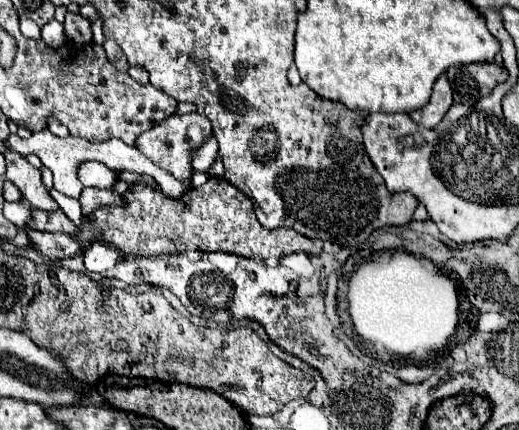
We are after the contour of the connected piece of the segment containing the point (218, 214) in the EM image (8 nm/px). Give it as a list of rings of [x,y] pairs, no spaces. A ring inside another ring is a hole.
[[[209,177],[205,185],[189,189],[179,199],[169,199],[159,189],[135,183],[133,191],[123,195],[123,199],[127,203],[125,209],[101,207],[89,221],[83,219],[81,233],[77,237],[31,229],[27,229],[27,237],[31,245],[51,261],[73,257],[93,241],[113,243],[125,253],[147,257],[163,257],[181,251],[223,251],[241,257],[283,259],[295,253],[319,255],[323,251],[323,241],[319,239],[309,239],[293,229],[269,231],[261,227],[253,211],[253,201],[221,177]],[[99,231],[103,235],[99,235]]]

